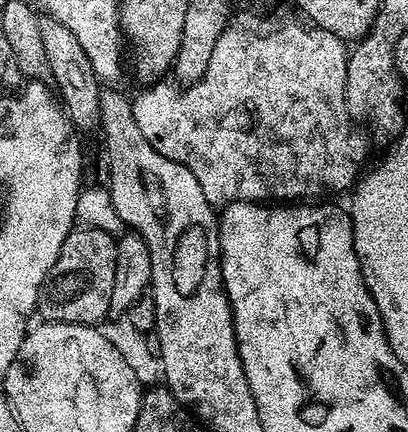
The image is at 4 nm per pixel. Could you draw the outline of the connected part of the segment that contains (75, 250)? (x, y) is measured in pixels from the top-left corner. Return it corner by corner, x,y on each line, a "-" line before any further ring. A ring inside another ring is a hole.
81,225
66,236
58,260
44,279
40,299
36,301
39,317
45,322
65,322
91,326
109,317
110,292
114,288
117,239
94,227

